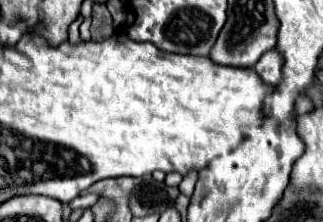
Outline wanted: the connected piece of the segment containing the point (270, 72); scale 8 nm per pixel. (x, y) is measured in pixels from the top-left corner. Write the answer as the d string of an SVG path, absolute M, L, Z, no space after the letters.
M272 48L268 50L254 66L256 74L270 86L276 86L280 82L280 76L282 76L282 56Z

